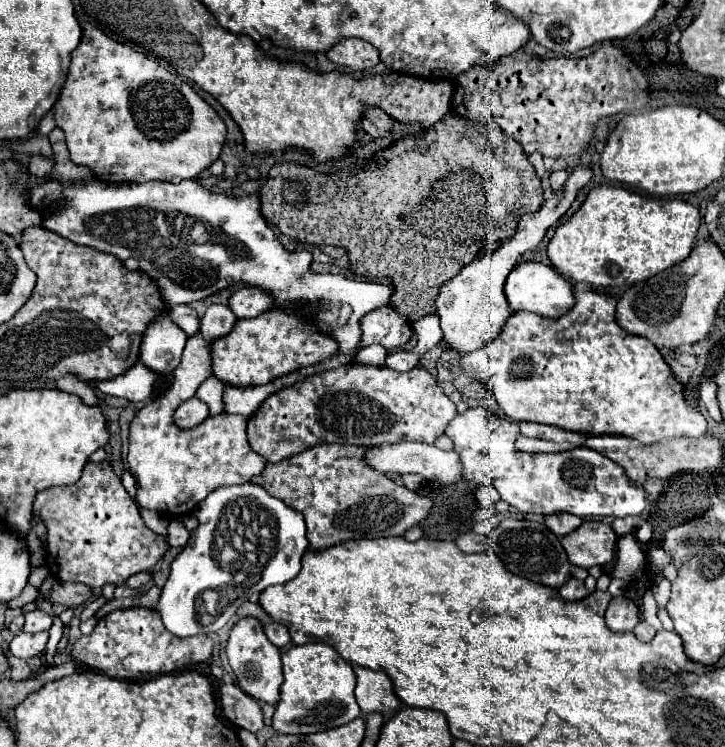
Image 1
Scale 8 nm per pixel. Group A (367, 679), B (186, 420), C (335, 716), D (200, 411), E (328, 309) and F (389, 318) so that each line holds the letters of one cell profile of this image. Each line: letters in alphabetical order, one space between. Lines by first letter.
A
B D
C
E
F

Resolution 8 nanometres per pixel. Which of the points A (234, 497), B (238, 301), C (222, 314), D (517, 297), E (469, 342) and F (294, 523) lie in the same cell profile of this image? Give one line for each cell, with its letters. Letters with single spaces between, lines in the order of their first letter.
A F
B
C
D
E

